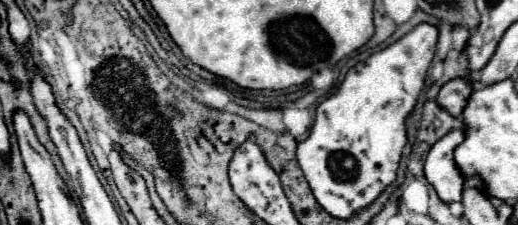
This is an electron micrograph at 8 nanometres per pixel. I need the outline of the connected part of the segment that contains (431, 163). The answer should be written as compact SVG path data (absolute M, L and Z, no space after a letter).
M466 127L450 131L430 149L424 163L426 179L436 189L438 197L446 203L462 199L466 177L454 161L454 149L464 141L464 137L466 137Z

